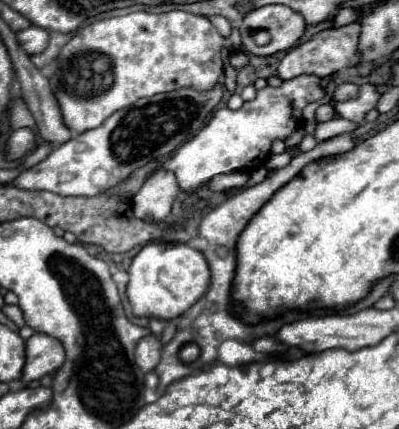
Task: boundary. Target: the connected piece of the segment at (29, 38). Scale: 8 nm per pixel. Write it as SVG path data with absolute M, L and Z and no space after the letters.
M29 26L29 28L17 32L17 40L19 40L21 48L29 56L33 56L33 54L41 54L47 48L49 34L47 34L47 30L43 30L39 26Z

